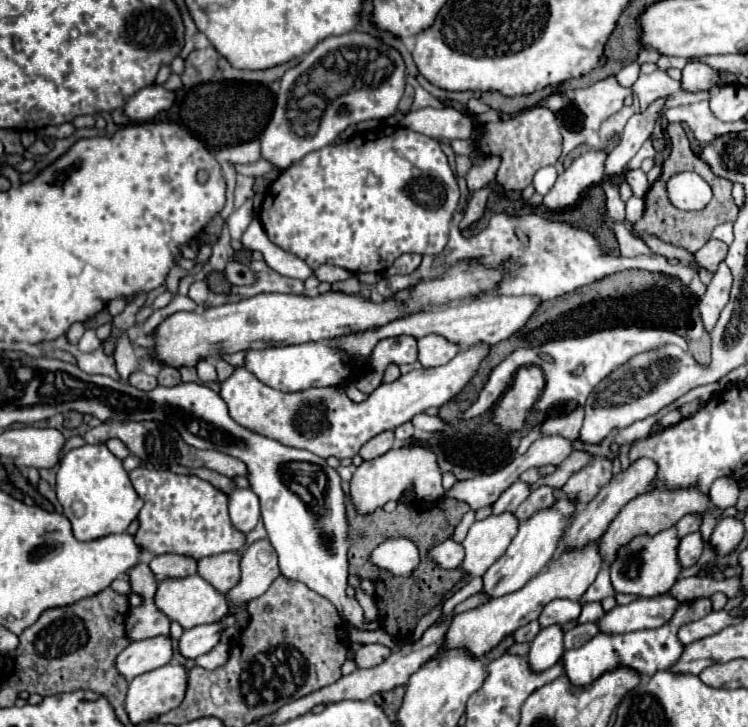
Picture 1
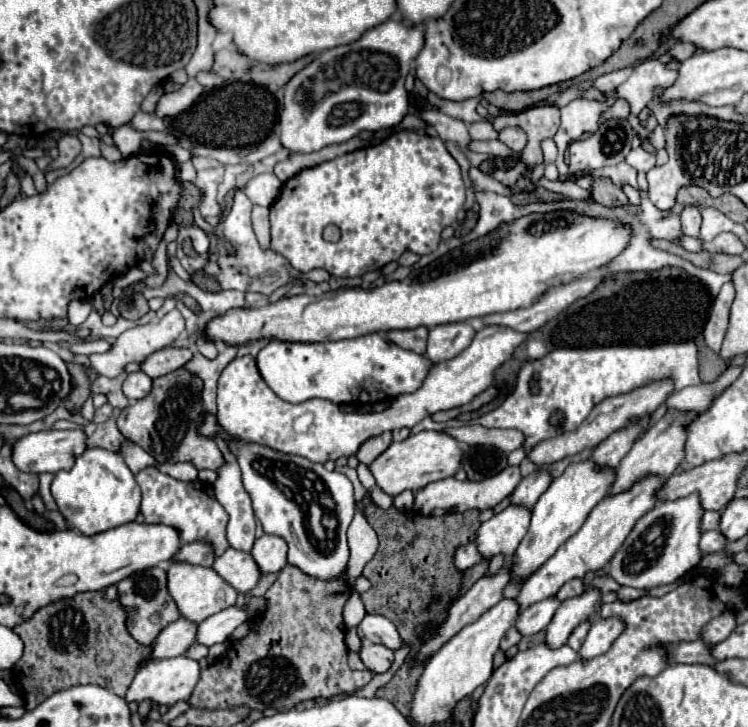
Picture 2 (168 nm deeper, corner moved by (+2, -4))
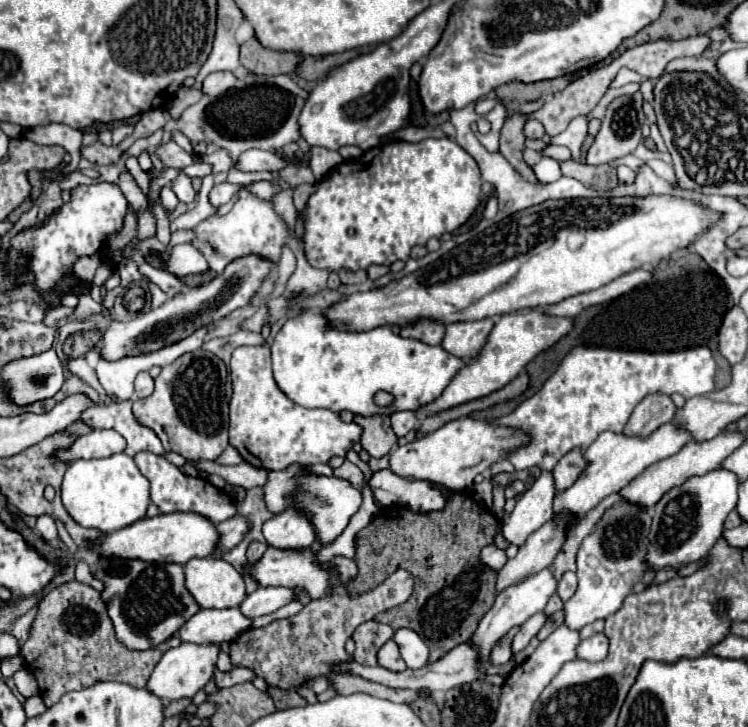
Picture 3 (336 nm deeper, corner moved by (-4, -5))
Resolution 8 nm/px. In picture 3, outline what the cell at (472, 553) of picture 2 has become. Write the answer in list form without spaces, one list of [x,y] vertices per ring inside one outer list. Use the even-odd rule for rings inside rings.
[[[487,545],[487,547],[483,547],[483,549],[481,549],[479,561],[481,561],[483,565],[487,565],[487,567],[491,567],[491,569],[497,569],[497,571],[499,571],[499,569],[505,565],[507,557],[505,557],[505,551],[497,549],[495,545]]]

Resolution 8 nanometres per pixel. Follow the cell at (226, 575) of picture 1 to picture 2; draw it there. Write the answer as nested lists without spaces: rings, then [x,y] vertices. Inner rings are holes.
[[[227,548],[223,556],[217,558],[213,564],[213,570],[217,570],[237,592],[251,592],[257,582],[263,578],[255,558],[247,552],[239,552],[233,548]]]

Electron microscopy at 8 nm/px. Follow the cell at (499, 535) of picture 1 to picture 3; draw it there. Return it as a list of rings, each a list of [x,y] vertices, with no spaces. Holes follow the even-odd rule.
[[[543,471],[533,487],[517,501],[513,513],[503,521],[503,537],[513,545],[523,545],[531,533],[551,519],[553,497],[553,477],[549,471]]]

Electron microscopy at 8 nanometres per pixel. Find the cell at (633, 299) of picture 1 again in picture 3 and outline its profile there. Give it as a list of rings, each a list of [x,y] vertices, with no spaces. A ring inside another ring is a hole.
[[[687,253],[683,257],[675,257],[671,261],[659,263],[651,269],[653,277],[647,283],[647,301],[645,301],[645,285],[635,287],[635,291],[620,296],[607,303],[593,305],[579,313],[573,321],[573,329],[551,349],[539,353],[527,365],[529,375],[528,389],[515,400],[504,402],[493,408],[470,415],[474,419],[495,419],[505,416],[523,402],[533,396],[541,383],[551,375],[563,355],[575,345],[587,347],[607,347],[609,349],[626,349],[639,351],[677,351],[685,347],[705,345],[715,355],[717,363],[717,389],[727,387],[731,381],[731,365],[717,349],[717,331],[721,327],[723,315],[729,309],[729,293],[723,281],[703,263],[703,259],[695,253]]]

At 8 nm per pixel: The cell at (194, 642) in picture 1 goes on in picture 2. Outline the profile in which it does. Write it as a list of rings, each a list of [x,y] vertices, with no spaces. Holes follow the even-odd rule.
[[[247,604],[245,606],[229,606],[225,610],[221,610],[219,614],[213,614],[209,616],[207,620],[203,620],[199,624],[199,630],[197,630],[197,642],[199,644],[205,644],[205,646],[213,646],[213,644],[219,644],[219,642],[225,642],[231,638],[233,630],[243,624],[245,620],[249,618],[249,608]]]

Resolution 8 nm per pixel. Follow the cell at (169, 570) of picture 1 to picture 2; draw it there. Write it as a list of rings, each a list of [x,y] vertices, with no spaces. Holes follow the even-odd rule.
[[[203,540],[183,544],[183,548],[177,552],[177,556],[173,556],[173,560],[183,560],[189,564],[199,564],[199,566],[213,566],[215,558],[217,556],[215,556],[213,546]]]

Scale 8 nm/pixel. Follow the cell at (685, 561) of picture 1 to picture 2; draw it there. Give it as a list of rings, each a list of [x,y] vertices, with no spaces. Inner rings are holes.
[[[709,530],[709,532],[703,532],[703,536],[701,536],[701,552],[703,554],[721,552],[727,544],[729,544],[727,538],[719,530]]]

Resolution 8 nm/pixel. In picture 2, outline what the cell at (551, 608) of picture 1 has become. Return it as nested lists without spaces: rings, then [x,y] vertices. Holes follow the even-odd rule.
[[[549,598],[549,600],[541,600],[541,602],[535,602],[531,604],[529,608],[525,608],[517,622],[515,622],[515,628],[523,634],[523,636],[531,636],[531,634],[537,634],[541,632],[543,628],[547,628],[547,624],[551,622],[555,610],[559,606],[559,600],[557,598]]]

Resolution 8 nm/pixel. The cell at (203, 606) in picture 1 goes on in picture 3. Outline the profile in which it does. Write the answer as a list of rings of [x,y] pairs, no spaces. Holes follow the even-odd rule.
[[[223,559],[187,561],[185,587],[201,609],[239,607],[245,599],[243,575]]]

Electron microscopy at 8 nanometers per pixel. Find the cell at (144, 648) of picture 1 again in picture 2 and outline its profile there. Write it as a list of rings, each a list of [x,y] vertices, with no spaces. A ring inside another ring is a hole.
[[[183,616],[171,622],[167,628],[161,630],[157,640],[151,644],[151,658],[173,658],[185,654],[187,648],[197,640],[197,626],[197,622],[191,622]]]

